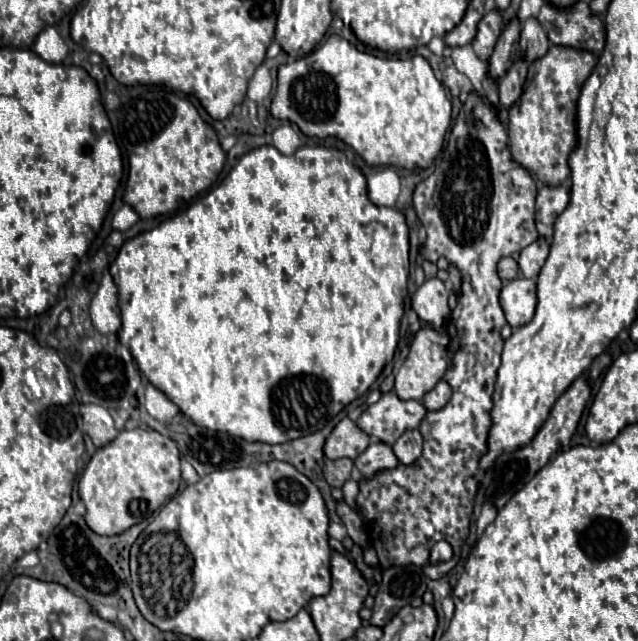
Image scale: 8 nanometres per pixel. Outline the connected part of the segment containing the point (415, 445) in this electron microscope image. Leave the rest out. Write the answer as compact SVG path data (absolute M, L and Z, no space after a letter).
M409 430L409 434L403 434L393 444L393 452L401 464L413 464L421 456L421 444L423 444L423 438L419 430Z

